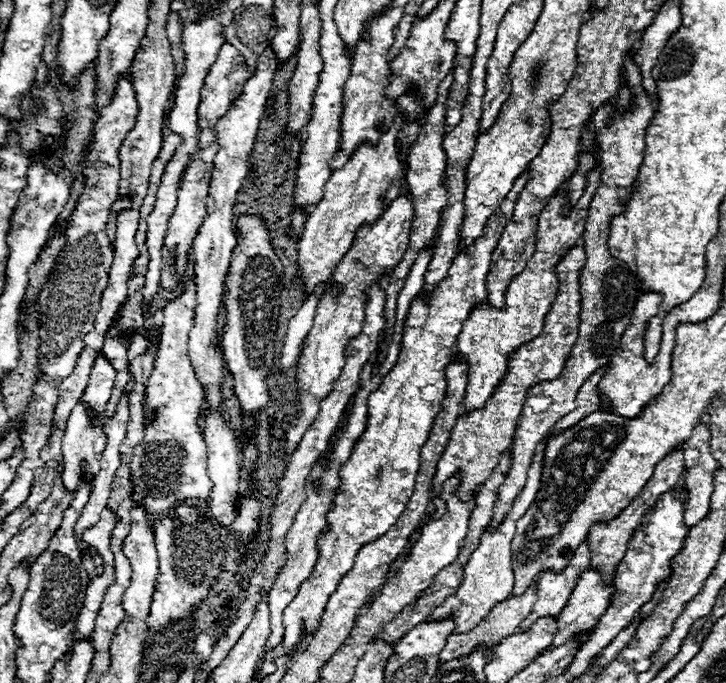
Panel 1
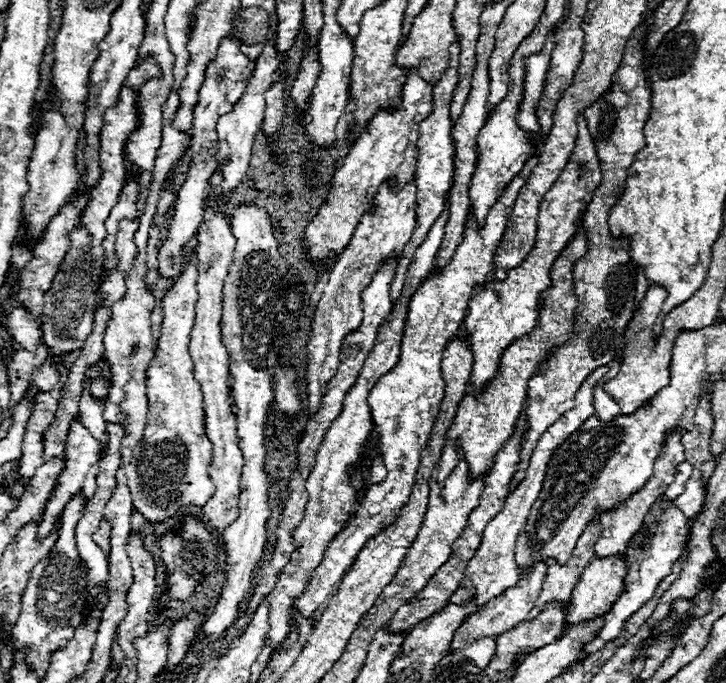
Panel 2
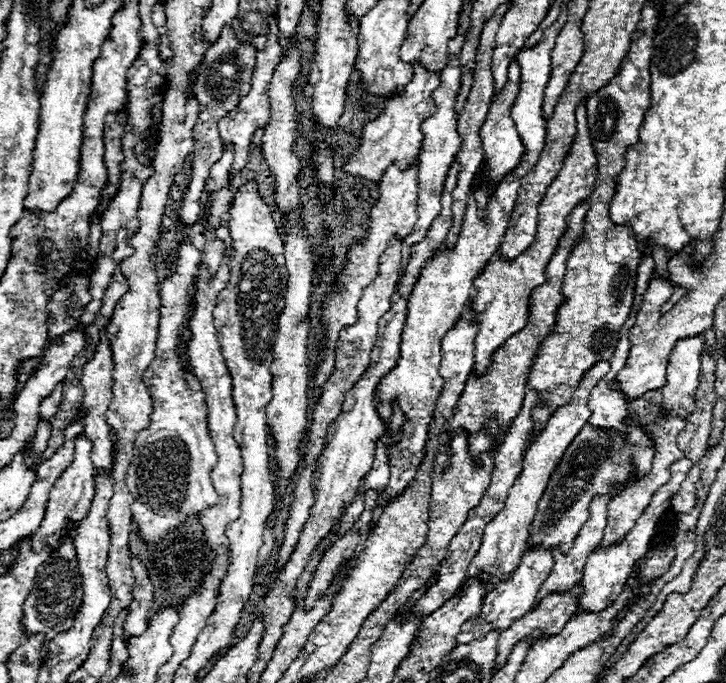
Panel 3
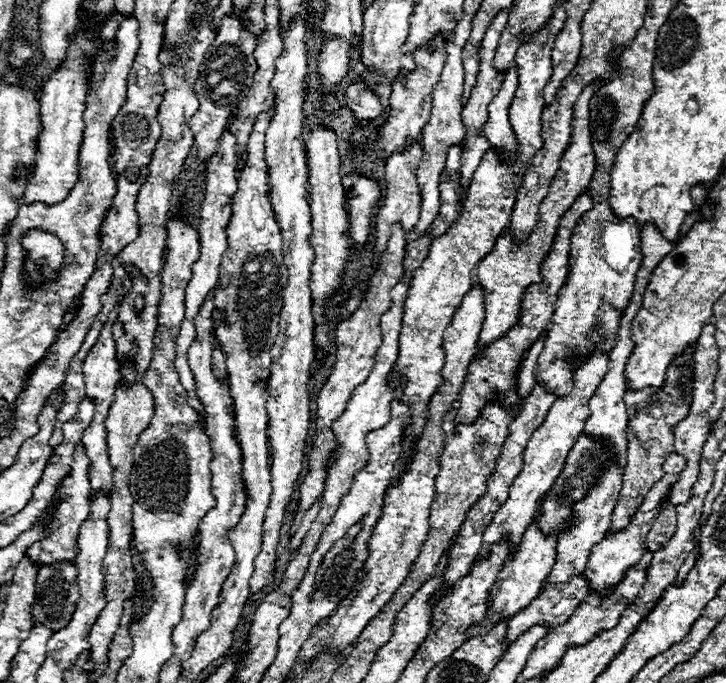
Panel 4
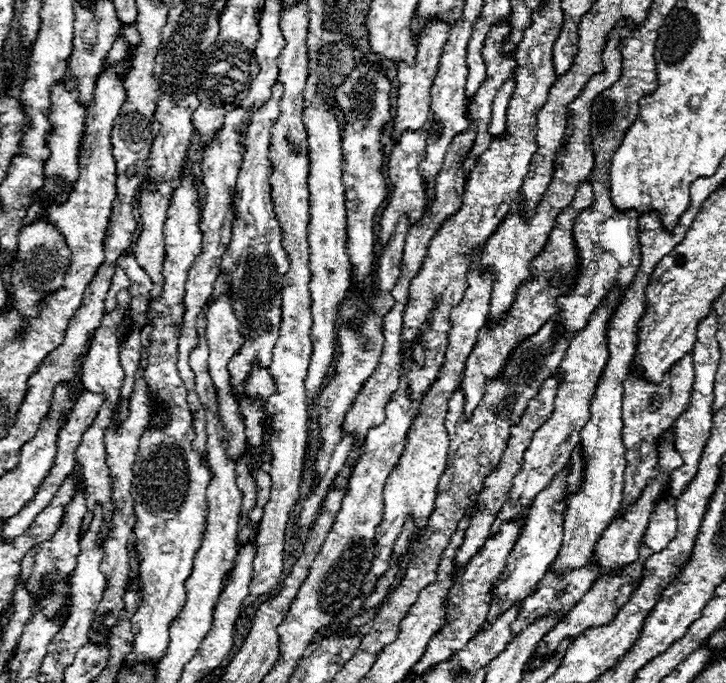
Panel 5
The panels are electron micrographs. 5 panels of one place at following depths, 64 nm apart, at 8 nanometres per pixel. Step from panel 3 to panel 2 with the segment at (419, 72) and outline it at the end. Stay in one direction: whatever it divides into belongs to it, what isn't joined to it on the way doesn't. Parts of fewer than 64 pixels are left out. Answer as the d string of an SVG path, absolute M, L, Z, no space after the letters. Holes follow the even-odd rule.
M412 72L410 80L402 88L400 106L396 110L378 112L360 132L348 152L348 158L334 172L328 204L320 208L320 214L306 228L306 248L312 258L324 258L330 250L342 252L346 248L360 216L370 210L372 198L384 180L394 180L396 188L404 188L404 184L414 176L418 158L416 140L420 136L418 124L426 120L434 110L432 88L434 86L430 82L422 80L416 72Z

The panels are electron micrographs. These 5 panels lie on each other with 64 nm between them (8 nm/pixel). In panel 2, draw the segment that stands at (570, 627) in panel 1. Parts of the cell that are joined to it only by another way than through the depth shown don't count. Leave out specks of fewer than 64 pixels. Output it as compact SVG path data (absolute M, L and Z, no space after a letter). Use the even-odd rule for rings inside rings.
M622 554L622 556L608 556L608 558L594 556L590 560L588 568L582 572L580 584L576 584L576 588L572 592L566 626L576 624L578 620L592 620L592 616L602 616L608 612L608 608L612 608L612 604L618 600L618 596L624 590L624 576L628 574L624 558L626 556Z

